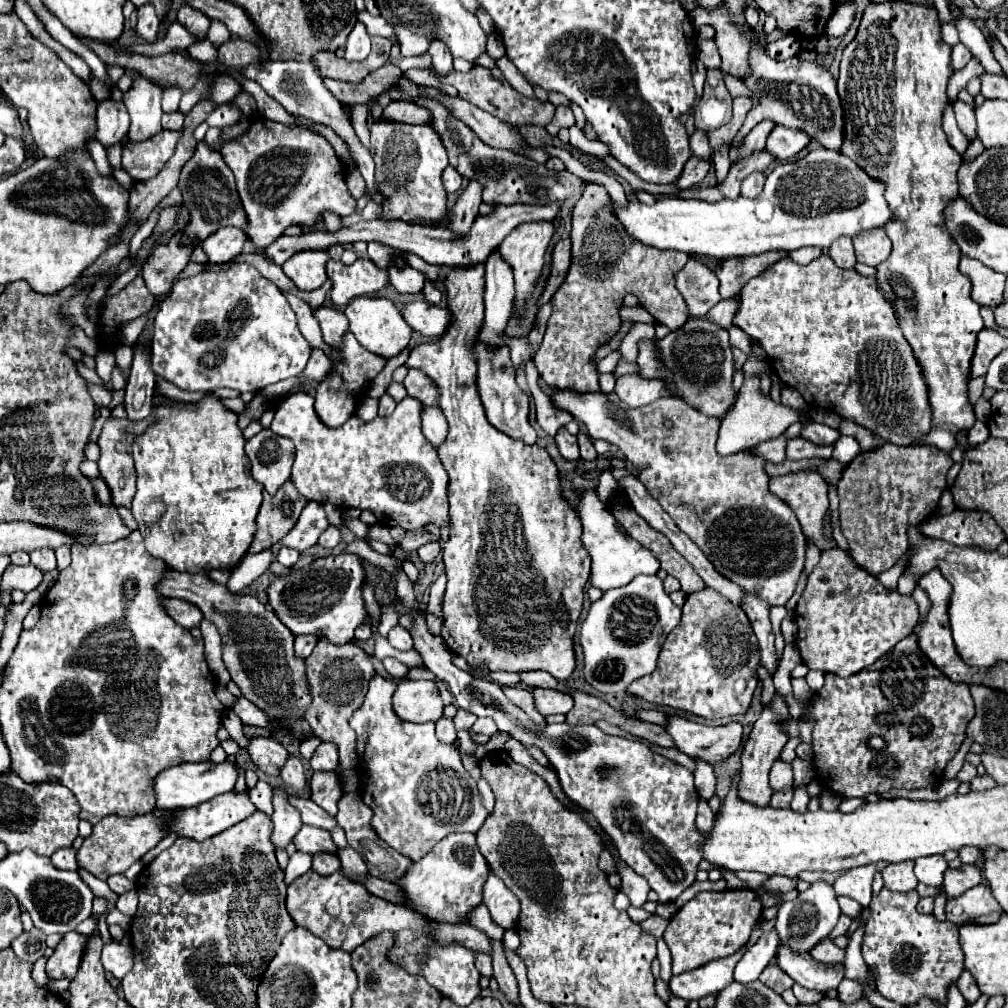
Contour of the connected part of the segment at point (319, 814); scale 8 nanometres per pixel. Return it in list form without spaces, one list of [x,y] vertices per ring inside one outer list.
[[[288,795],[288,803],[300,811],[302,823],[306,823],[306,825],[316,825],[316,827],[322,827],[328,831],[336,825],[336,819],[330,815],[324,815],[324,811],[320,811],[320,807],[316,807],[316,803],[312,803],[310,799]]]

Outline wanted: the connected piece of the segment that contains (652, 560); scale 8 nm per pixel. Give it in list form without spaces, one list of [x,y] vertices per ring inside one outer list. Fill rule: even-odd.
[[[594,489],[580,491],[580,499],[574,511],[582,523],[582,547],[592,557],[590,585],[608,591],[614,587],[628,585],[638,575],[656,575],[656,571],[660,569],[658,559],[646,547],[642,547],[634,539],[628,539],[628,535],[624,535],[620,527],[616,527],[616,521],[612,519],[612,515],[608,515],[606,505],[598,499]]]

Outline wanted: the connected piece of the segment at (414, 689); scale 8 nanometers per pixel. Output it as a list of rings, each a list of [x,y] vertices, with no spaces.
[[[404,679],[392,697],[394,713],[410,723],[426,723],[442,717],[444,703],[438,687],[432,681],[410,681]]]

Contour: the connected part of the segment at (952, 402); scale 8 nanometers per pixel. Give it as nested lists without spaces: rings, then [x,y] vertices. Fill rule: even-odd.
[[[872,3],[864,15],[856,39],[844,49],[840,61],[838,95],[844,109],[844,143],[842,155],[856,161],[870,179],[886,185],[886,201],[892,211],[884,231],[892,241],[890,257],[876,267],[880,293],[896,309],[896,317],[908,343],[916,351],[930,387],[932,431],[922,443],[936,445],[942,451],[956,447],[956,433],[970,429],[976,421],[974,409],[968,403],[970,361],[976,347],[976,335],[982,331],[980,305],[970,297],[970,279],[960,273],[960,249],[946,229],[944,209],[958,197],[958,167],[962,157],[950,147],[942,131],[942,111],[948,103],[946,85],[952,77],[950,47],[940,39],[940,19],[936,9],[916,7],[914,3]]]

